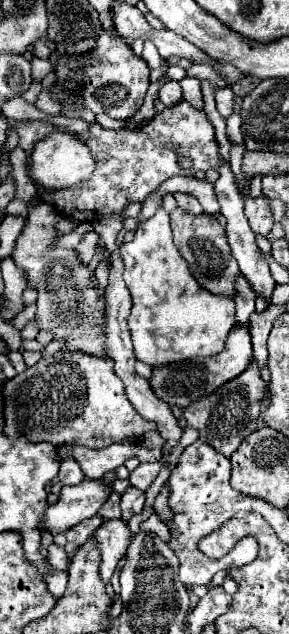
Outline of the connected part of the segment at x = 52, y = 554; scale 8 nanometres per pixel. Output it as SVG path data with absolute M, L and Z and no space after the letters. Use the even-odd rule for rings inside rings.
M52 543L48 548L48 561L49 563L60 571L66 571L71 563L70 558L68 557L64 547L58 546L55 543Z

